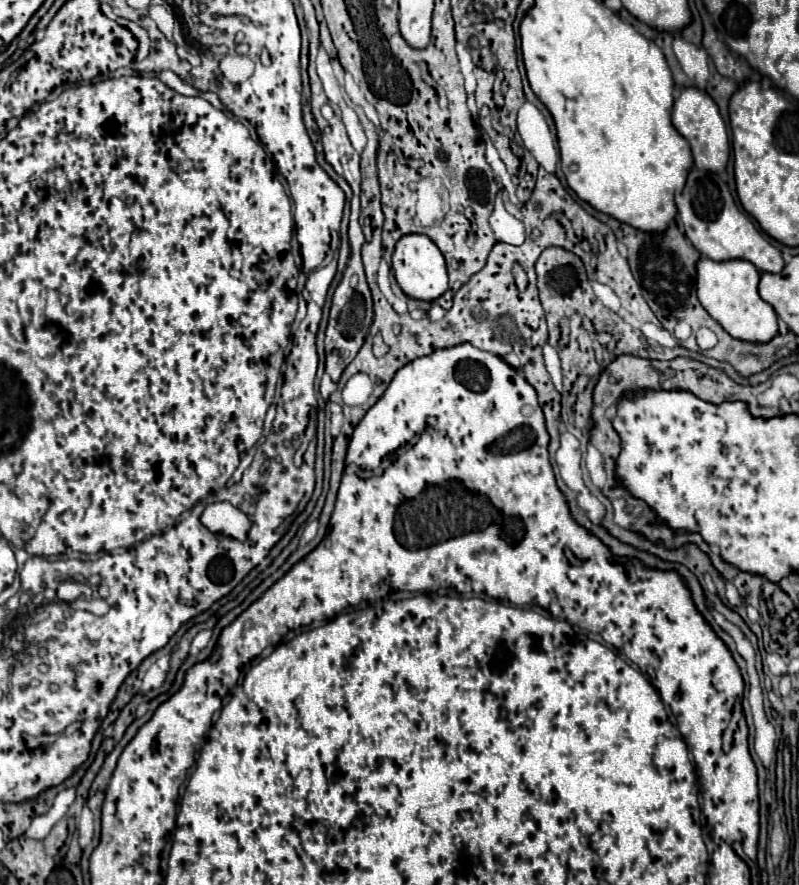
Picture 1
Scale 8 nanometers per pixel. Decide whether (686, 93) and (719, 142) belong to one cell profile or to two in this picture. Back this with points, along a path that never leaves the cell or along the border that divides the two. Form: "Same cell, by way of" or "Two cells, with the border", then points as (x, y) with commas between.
Same cell, by way of (704, 102)

